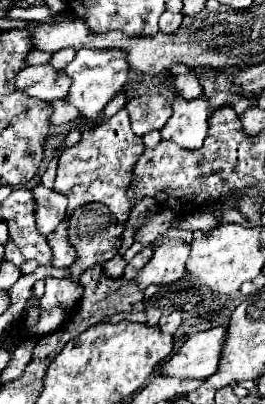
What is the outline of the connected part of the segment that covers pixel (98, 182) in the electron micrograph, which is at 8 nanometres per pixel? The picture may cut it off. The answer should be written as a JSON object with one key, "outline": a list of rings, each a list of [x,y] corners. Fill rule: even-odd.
{"outline":[[[119,109],[105,125],[99,125],[91,131],[81,133],[81,141],[67,149],[57,165],[57,177],[53,189],[63,193],[69,199],[67,215],[73,213],[75,207],[81,207],[91,201],[105,203],[117,219],[123,223],[129,219],[133,205],[129,205],[129,197],[125,197],[125,189],[129,187],[129,173],[133,173],[133,165],[143,153],[143,141],[129,127],[127,109]]]}

